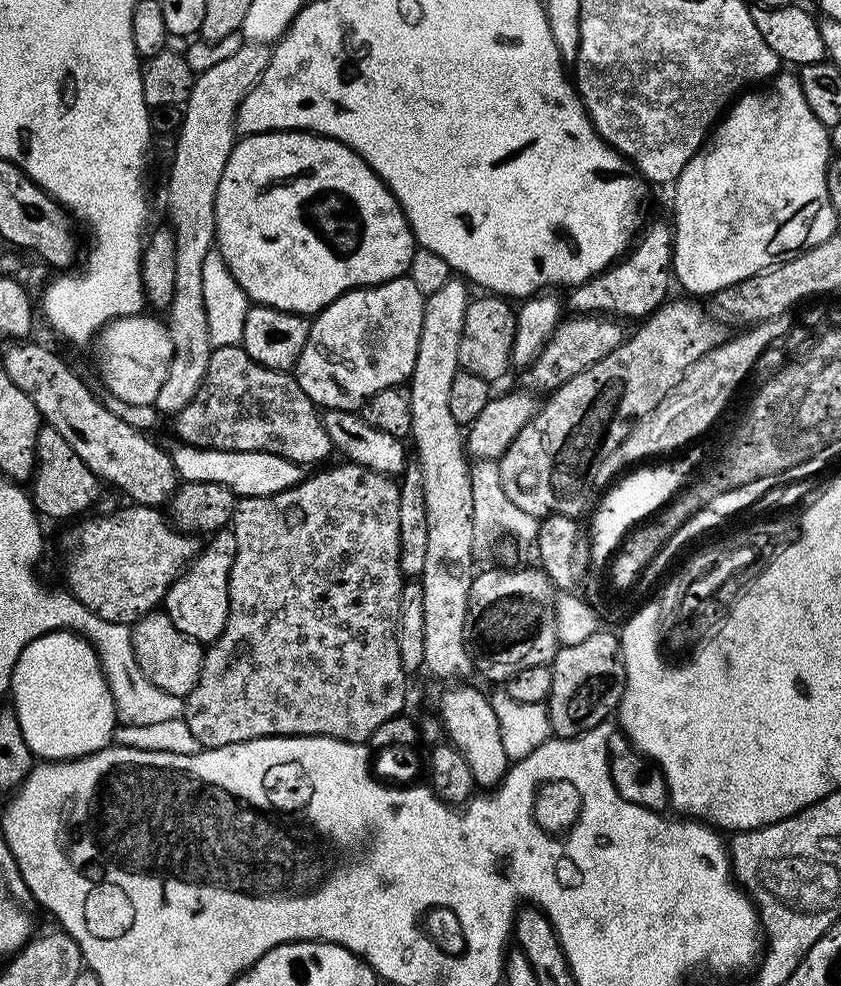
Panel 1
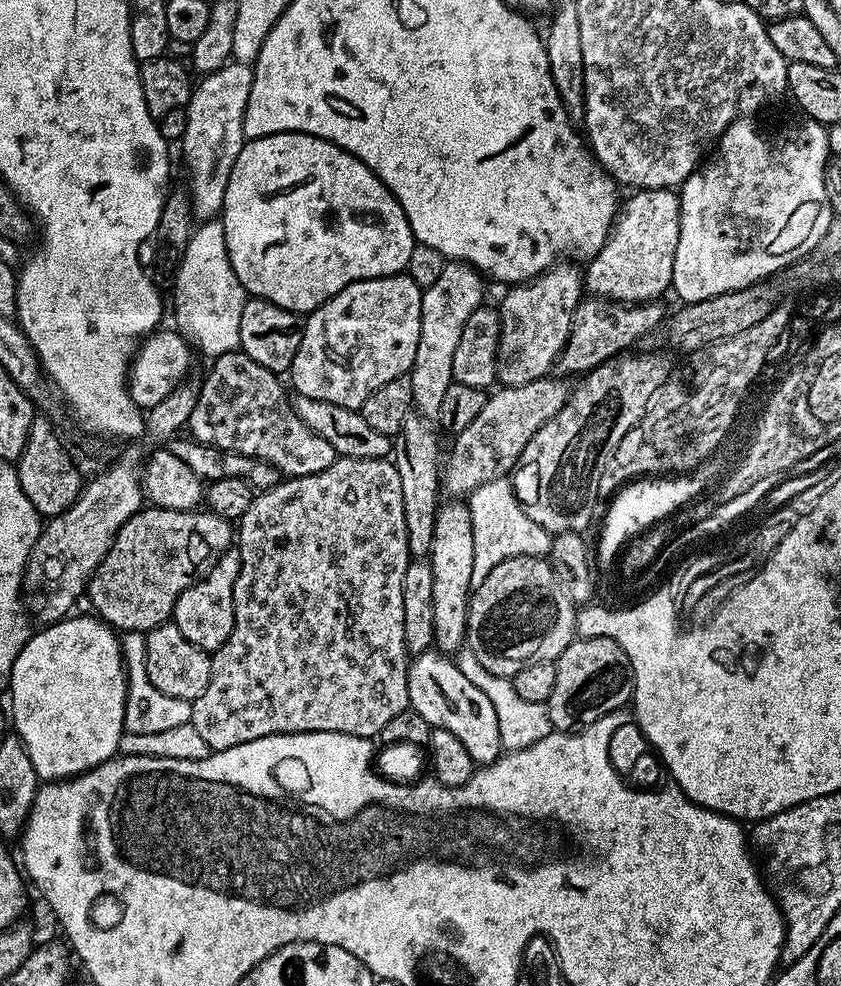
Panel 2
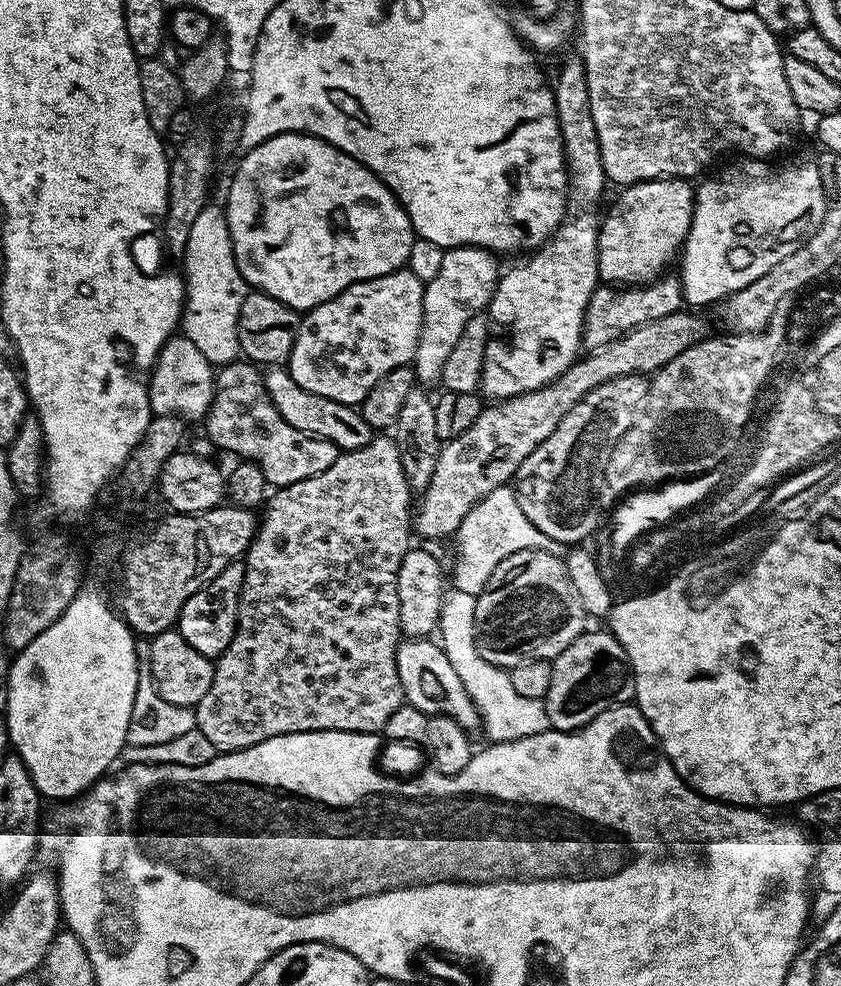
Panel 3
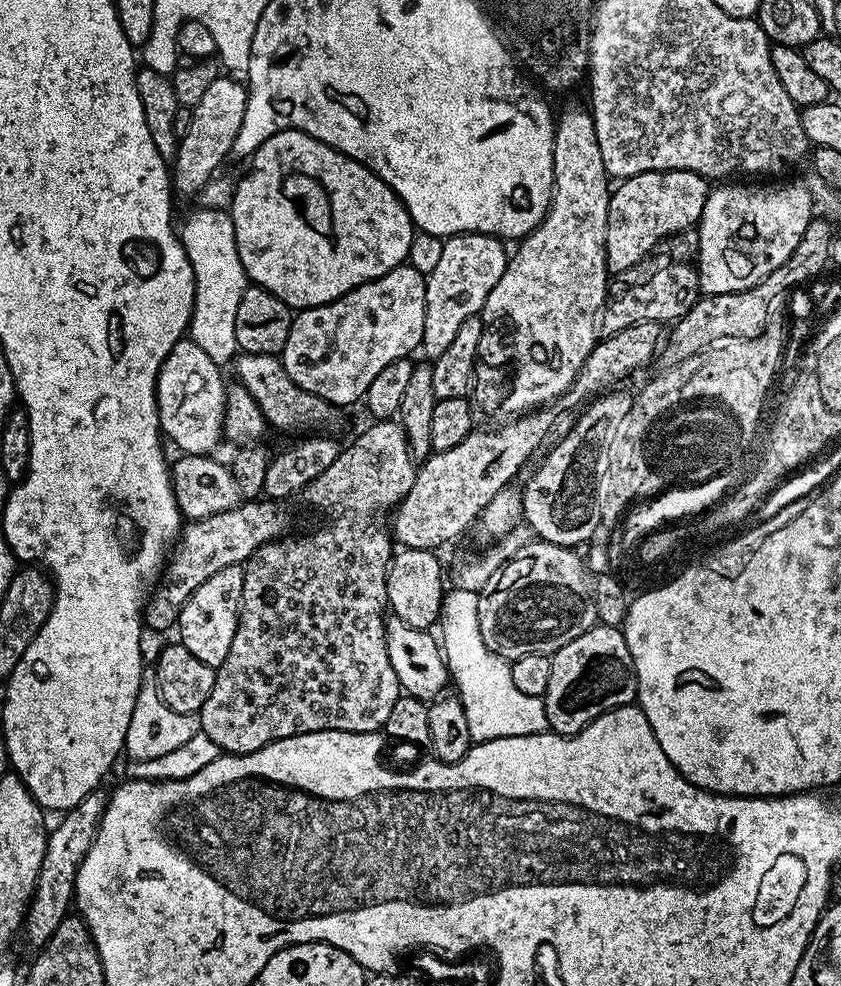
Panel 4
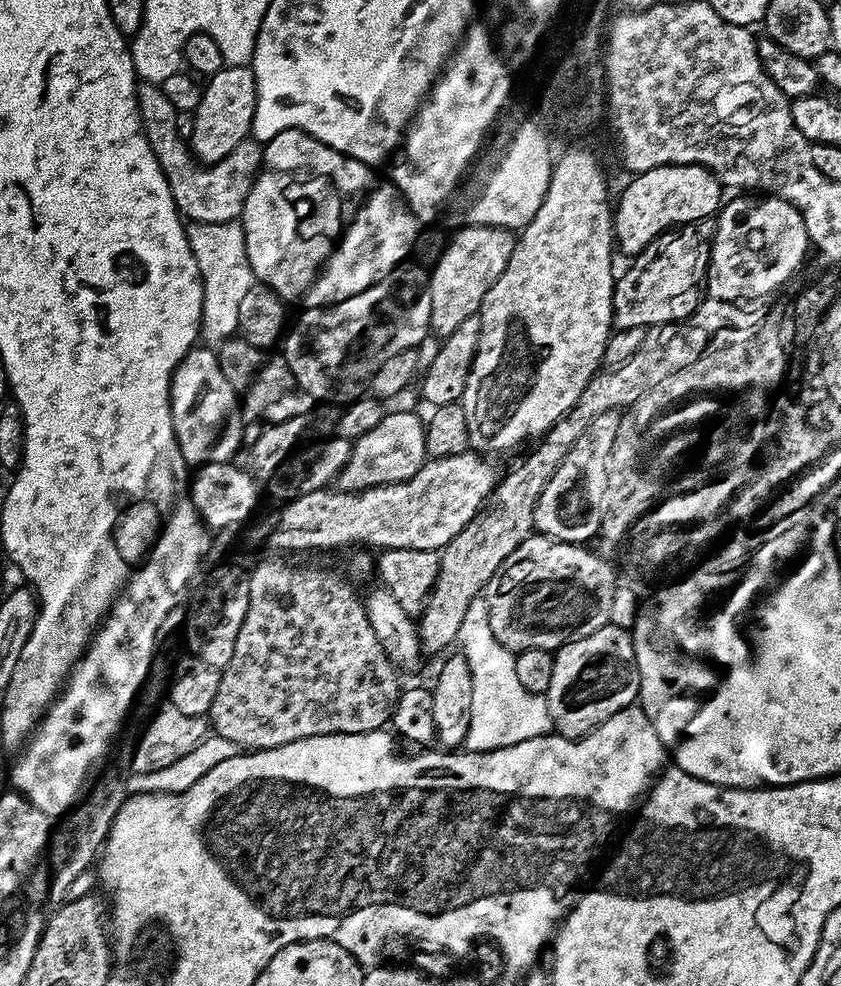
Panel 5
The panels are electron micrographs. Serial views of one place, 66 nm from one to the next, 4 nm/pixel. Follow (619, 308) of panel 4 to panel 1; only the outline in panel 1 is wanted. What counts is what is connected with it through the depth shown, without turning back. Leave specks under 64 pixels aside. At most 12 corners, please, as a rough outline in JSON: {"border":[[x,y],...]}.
{"border":[[607,314],[561,319],[523,387],[551,390],[590,370],[626,338]]}

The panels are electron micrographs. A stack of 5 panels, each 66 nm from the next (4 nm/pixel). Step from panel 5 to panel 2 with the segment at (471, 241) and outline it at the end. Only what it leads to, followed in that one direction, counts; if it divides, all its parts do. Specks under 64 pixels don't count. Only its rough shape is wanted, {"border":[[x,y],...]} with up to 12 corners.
{"border":[[445,263],[422,291],[412,403],[439,417],[454,350],[485,303],[485,277]]}

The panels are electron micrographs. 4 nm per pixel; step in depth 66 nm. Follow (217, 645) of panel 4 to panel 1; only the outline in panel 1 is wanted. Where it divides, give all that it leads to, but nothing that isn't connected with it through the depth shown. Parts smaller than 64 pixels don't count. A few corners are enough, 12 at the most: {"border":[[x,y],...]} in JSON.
{"border":[[221,530],[173,580],[163,611],[207,646],[228,621],[236,539]]}

